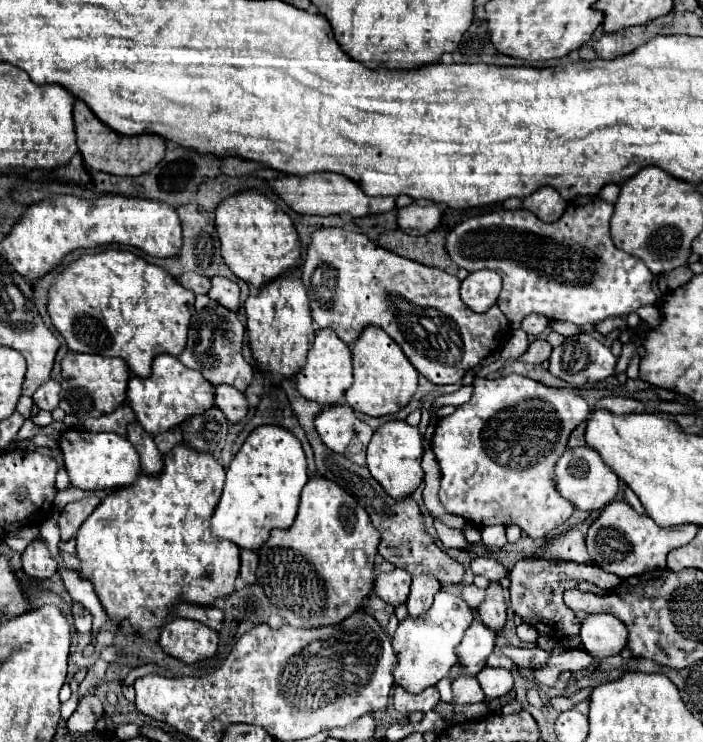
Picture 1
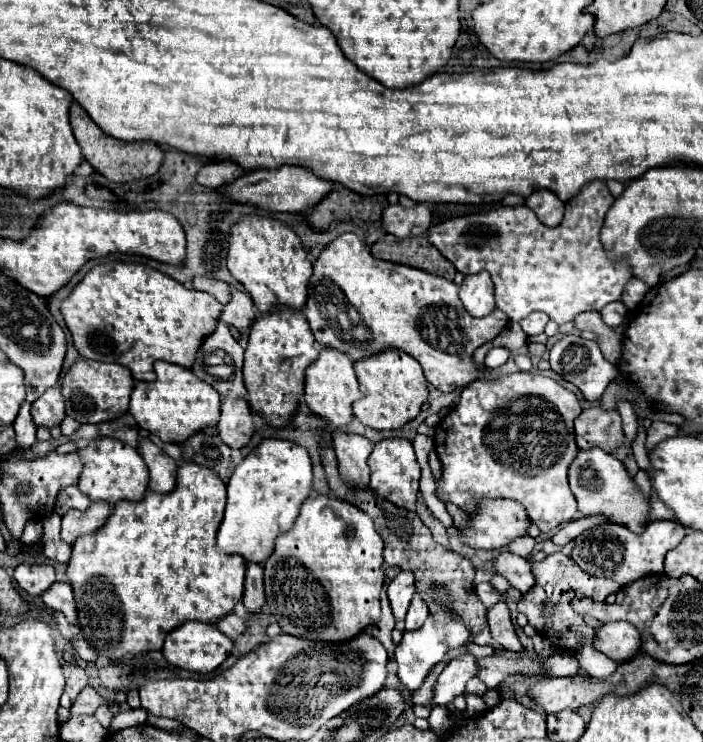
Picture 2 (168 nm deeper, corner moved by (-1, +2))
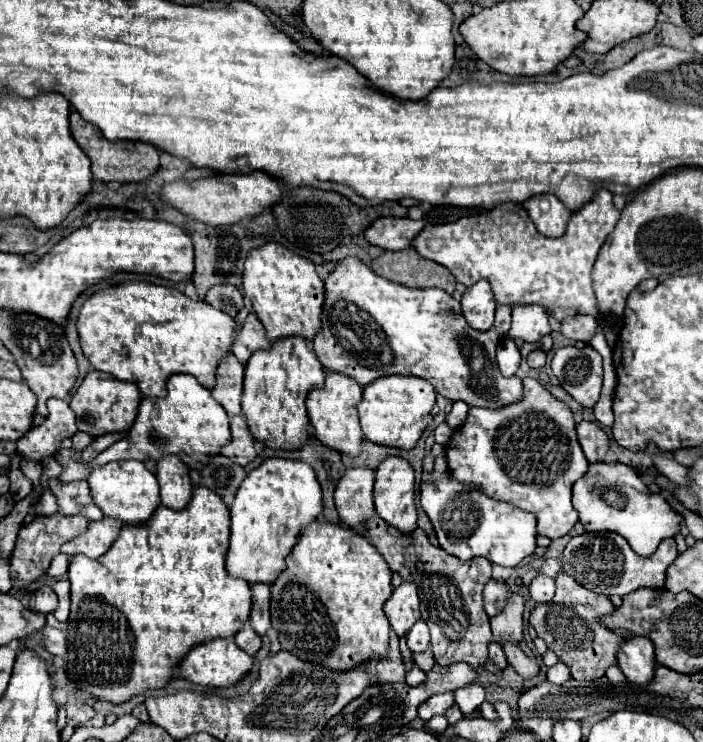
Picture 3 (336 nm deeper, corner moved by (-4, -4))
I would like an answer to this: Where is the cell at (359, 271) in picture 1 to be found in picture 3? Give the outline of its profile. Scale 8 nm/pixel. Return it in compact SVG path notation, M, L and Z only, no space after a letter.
M348 256L336 264L336 268L324 280L324 306L322 306L322 328L314 336L314 352L324 368L342 372L358 380L360 386L388 374L414 374L426 378L438 394L456 402L462 400L468 406L502 408L518 402L522 396L522 380L512 376L504 378L496 366L496 348L500 336L504 338L510 330L510 306L498 306L496 322L490 330L478 332L466 322L460 302L440 288L408 288L394 284L378 276L360 258Z

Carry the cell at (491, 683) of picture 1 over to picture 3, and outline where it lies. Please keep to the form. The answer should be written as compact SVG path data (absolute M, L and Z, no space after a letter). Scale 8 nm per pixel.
M470 684L466 688L458 688L458 690L454 690L454 694L456 694L456 704L464 716L472 714L486 700L486 690L480 684Z

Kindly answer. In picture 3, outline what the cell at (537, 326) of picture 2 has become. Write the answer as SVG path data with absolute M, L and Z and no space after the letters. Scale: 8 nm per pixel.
M514 306L512 308L512 328L510 338L522 338L524 342L538 342L542 336L550 334L548 314L542 306Z

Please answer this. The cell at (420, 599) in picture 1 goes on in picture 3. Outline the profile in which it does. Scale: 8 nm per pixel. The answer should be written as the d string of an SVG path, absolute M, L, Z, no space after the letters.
M418 620L406 634L406 644L412 652L424 652L430 648L430 632L424 620Z

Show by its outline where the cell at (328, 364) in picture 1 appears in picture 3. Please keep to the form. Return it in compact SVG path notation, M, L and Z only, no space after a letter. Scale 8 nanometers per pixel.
M326 372L326 382L320 388L310 390L308 398L306 398L306 408L308 408L308 418L310 424L314 426L314 434L318 440L322 440L322 444L338 450L338 452L346 452L352 456L360 454L360 444L362 444L362 430L360 430L360 422L358 422L358 412L356 406L362 400L362 386L350 378L344 376L342 372Z

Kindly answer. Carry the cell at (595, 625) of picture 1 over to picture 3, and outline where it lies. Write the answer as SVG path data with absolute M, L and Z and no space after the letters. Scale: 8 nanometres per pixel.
M632 636L620 644L618 668L634 684L648 684L654 678L654 646L646 636Z

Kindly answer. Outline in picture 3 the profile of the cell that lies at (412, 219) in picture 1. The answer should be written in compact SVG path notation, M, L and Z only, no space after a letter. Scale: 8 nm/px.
M380 218L364 232L366 240L384 250L410 248L412 240L422 232L424 220L412 218Z

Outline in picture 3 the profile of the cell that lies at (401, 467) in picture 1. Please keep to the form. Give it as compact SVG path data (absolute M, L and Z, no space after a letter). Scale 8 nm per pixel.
M386 456L378 470L374 482L374 506L376 514L384 518L388 524L398 526L400 532L412 532L416 528L418 512L416 512L416 482L412 466L400 456Z

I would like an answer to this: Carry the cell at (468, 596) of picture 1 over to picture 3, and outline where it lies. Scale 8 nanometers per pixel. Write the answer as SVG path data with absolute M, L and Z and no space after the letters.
M490 580L484 586L484 610L486 610L486 614L496 616L498 612L502 612L508 594L510 594L510 588L504 582Z

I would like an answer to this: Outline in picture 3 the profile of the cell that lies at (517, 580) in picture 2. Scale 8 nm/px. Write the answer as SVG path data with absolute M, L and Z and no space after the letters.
M538 574L532 584L530 584L530 598L534 602L550 602L552 596L554 596L554 580L544 576L544 574Z

